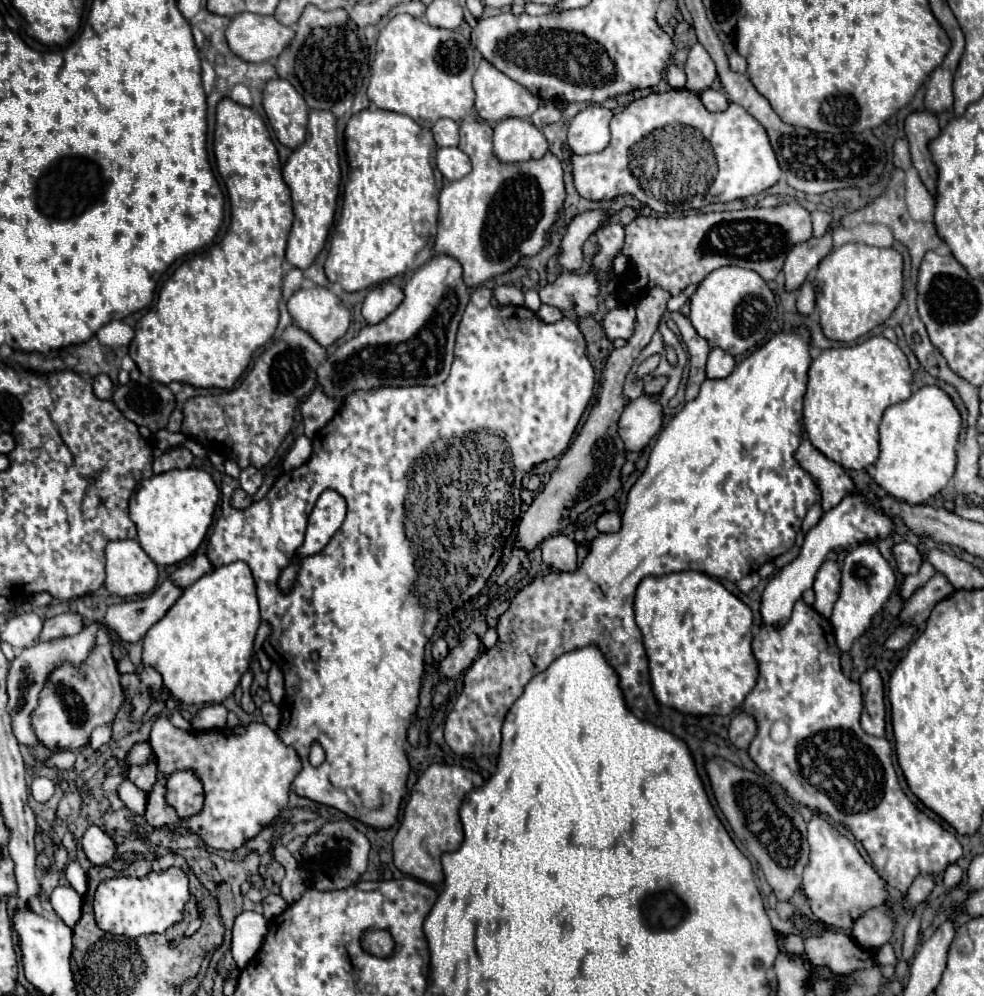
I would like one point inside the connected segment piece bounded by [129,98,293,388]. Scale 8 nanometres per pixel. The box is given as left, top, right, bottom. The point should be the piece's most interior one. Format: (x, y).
(217, 309)

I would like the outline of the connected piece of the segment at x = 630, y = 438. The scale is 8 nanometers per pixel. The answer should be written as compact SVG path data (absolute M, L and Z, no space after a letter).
M643 396L633 400L621 414L619 420L619 436L625 444L627 452L641 452L649 440L659 432L663 422L661 406L651 400L651 396Z

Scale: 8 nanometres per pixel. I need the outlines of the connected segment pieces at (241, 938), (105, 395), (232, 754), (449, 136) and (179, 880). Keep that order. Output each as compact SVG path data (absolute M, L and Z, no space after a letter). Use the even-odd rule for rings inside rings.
M241 912L233 926L231 954L239 968L245 968L249 960L259 952L267 934L267 918L259 912Z
M99 374L93 382L93 388L95 388L95 396L99 396L101 400L111 400L113 396L113 382L107 374Z
M157 718L157 722L153 724L149 742L157 756L159 776L147 798L147 812L145 812L147 824L151 824L155 828L165 828L167 832L177 832L181 828L187 828L191 832L197 832L197 836L201 838L201 842L205 846L211 846L215 850L241 848L247 840L255 838L275 816L279 816L279 812L287 806L291 782L297 776L297 772L301 770L301 760L299 760L297 752L293 748L285 746L279 740L279 736L275 734L275 730L271 730L267 724L257 724L257 722L251 722L247 726L247 732L237 736L237 734L225 734L223 730L183 732L183 730L175 728L167 718ZM183 770L193 772L203 782L203 790L205 790L203 808L199 814L193 814L191 818L179 818L175 808L169 806L165 800L169 776L173 772L183 772Z
M441 118L433 124L433 138L439 148L457 146L459 144L459 124L449 118Z
M169 868L161 874L149 874L145 878L115 878L99 884L95 894L95 920L97 926L111 934L141 936L151 932L165 932L177 924L183 914L183 906L189 900L187 876L179 868Z

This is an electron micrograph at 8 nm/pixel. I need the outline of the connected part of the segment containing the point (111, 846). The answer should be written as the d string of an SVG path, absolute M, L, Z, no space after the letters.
M89 826L87 832L83 834L81 846L87 854L87 858L95 864L95 866L105 866L115 858L117 846L115 842L97 826Z

